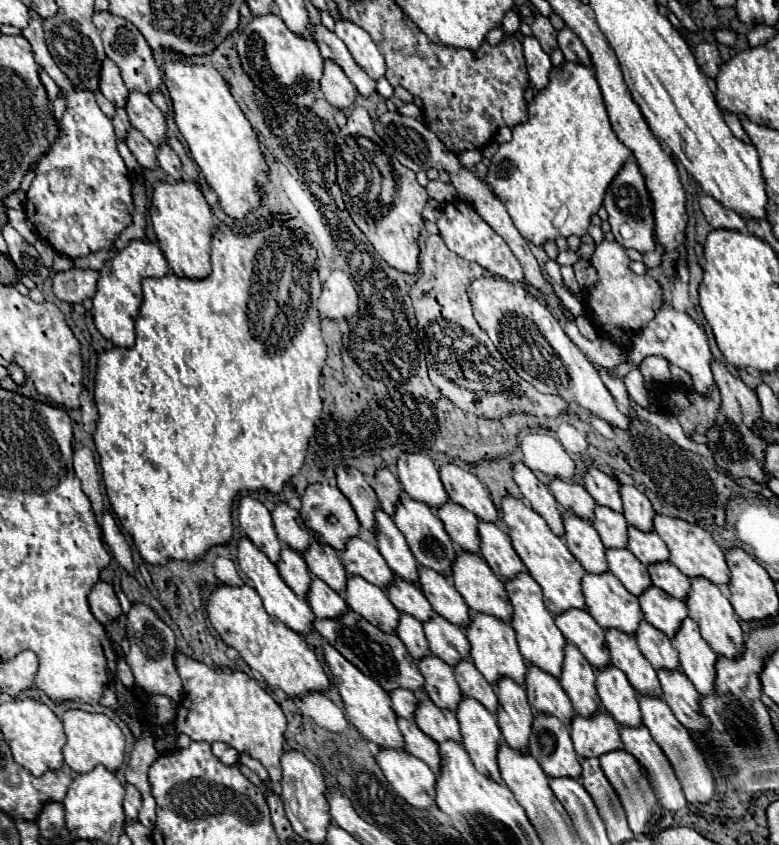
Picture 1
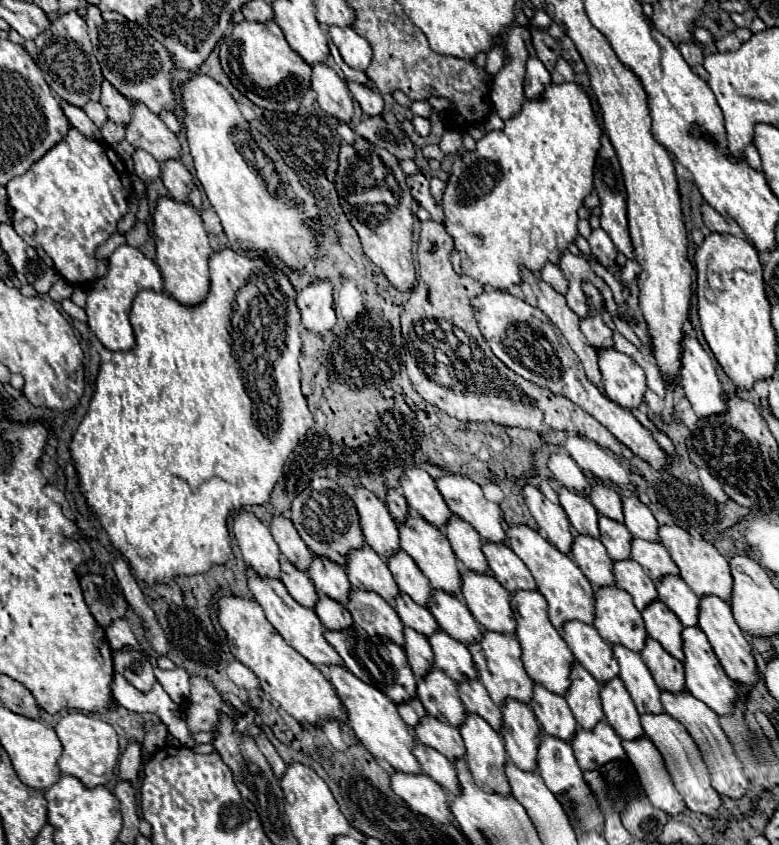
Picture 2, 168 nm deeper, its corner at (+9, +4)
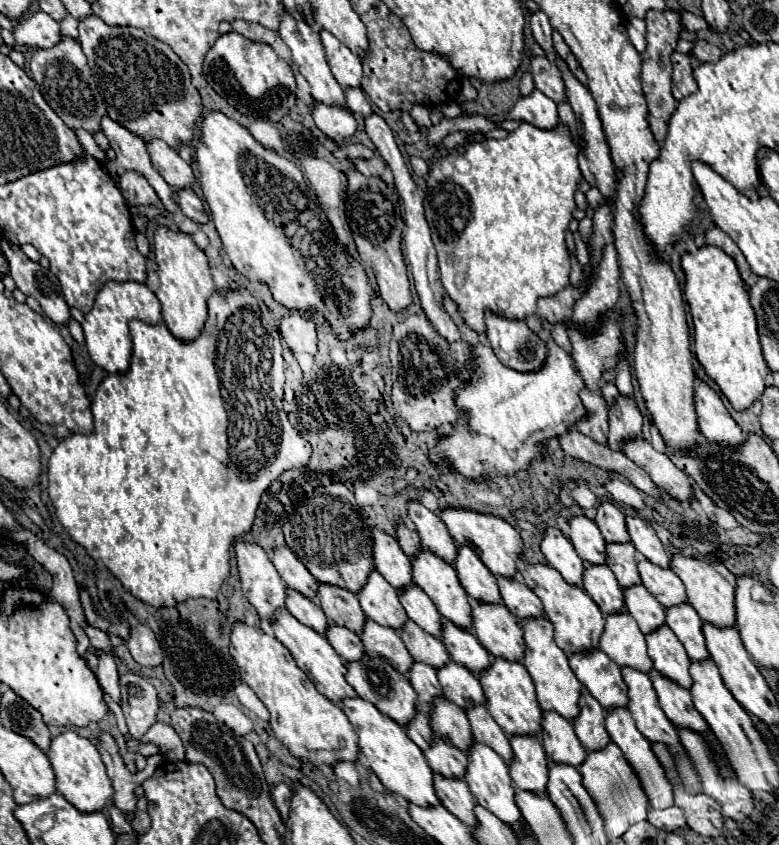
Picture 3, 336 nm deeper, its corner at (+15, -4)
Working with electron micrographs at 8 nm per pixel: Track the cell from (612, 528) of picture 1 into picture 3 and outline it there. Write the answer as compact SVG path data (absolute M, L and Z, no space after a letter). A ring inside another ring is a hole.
M608 544L606 566L614 572L620 586L630 588L640 584L640 574L636 572L636 548L632 544Z

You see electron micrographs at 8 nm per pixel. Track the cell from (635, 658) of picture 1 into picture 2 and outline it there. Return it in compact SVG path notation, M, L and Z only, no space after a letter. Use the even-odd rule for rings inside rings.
M612 644L612 652L620 666L618 676L624 682L626 690L630 692L630 696L636 704L636 710L640 714L644 714L644 712L660 714L664 710L660 704L660 688L656 686L650 670L642 662L640 654L628 650L622 644Z

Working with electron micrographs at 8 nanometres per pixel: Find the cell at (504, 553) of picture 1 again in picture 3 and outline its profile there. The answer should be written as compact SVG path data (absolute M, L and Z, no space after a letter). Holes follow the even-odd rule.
M498 576L498 588L500 588L506 608L518 620L524 620L524 616L542 616L544 614L540 598L530 588L526 588L522 582Z

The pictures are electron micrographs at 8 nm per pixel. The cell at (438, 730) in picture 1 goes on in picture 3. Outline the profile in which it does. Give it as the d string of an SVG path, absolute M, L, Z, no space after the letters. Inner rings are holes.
M436 738L430 750L424 752L424 756L436 774L458 780L464 778L464 768L468 768L468 756L452 744L444 742L442 738Z

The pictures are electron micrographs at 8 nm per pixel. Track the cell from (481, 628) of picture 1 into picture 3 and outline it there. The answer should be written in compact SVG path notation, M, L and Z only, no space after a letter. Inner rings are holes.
M496 658L494 664L480 674L480 684L486 694L486 708L498 726L512 736L540 736L542 732L542 708L536 700L536 690L532 688L532 678L520 662L510 662Z

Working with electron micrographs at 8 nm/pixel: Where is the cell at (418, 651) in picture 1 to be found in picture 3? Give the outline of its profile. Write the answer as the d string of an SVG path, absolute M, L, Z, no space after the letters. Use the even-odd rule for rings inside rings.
M416 662L408 674L408 680L418 694L418 708L424 714L430 714L434 710L434 698L442 696L440 682L436 680L436 670L428 664Z

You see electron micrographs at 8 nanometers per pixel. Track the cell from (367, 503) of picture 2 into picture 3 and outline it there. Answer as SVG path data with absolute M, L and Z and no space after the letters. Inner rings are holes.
M372 530L372 540L376 570L388 580L388 584L392 584L398 592L412 586L412 564L402 552L398 540L380 530Z

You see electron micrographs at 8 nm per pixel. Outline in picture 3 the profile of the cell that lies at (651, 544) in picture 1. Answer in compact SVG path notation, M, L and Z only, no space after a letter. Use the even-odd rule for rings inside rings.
M640 558L638 572L640 572L642 584L646 586L646 590L664 608L672 608L672 606L682 604L682 602L688 600L686 592L684 592L684 584L680 584L680 578L672 570L660 568L660 566L648 562L646 558Z

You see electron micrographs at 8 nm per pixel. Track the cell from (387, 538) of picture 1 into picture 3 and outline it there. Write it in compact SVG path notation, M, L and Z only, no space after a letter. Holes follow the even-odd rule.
M410 586L400 592L400 602L412 622L416 622L424 632L440 638L442 616L436 610L434 602L418 586Z

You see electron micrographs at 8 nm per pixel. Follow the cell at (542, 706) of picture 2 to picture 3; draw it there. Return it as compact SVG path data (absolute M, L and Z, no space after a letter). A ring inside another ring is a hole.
M544 712L542 744L546 756L550 760L556 760L558 764L580 766L584 762L584 756L588 756L588 752L582 748L580 740L574 734L572 722L556 712Z

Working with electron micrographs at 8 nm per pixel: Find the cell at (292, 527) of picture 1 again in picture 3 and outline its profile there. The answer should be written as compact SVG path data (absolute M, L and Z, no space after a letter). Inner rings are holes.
M288 546L276 548L272 552L272 564L276 566L280 578L286 582L288 588L300 592L302 596L306 596L318 604L318 600L316 600L318 582L314 580L314 576L304 568L304 564L294 556L294 552Z

